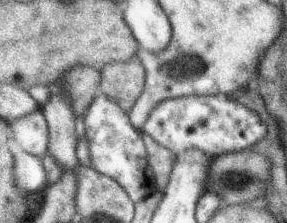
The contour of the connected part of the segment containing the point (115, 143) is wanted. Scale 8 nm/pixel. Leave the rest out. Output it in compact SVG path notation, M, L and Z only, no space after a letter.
M98 93L87 108L88 112L84 113L85 138L89 143L91 167L118 182L133 202L150 196L157 189L155 178L147 164L140 131L131 125L128 112L115 99L102 93Z

